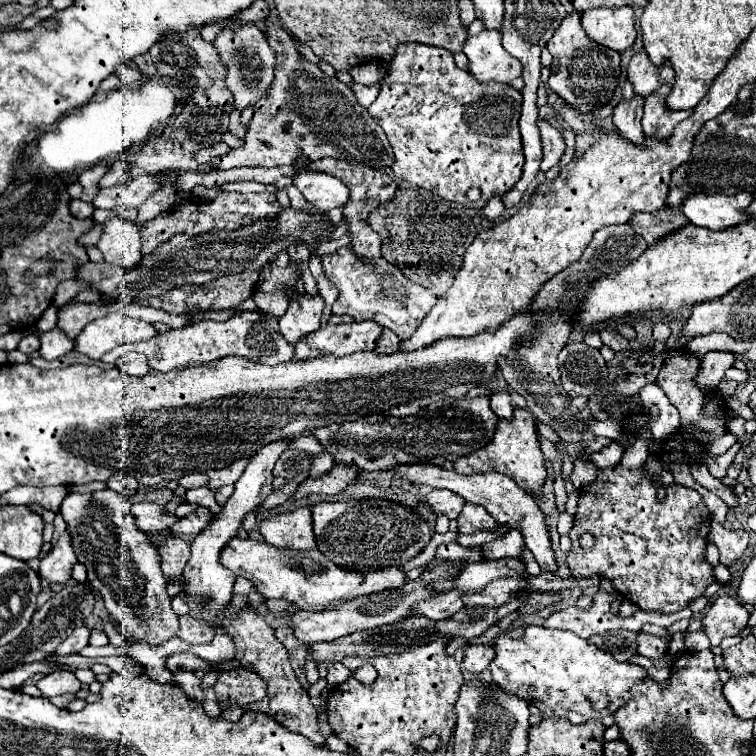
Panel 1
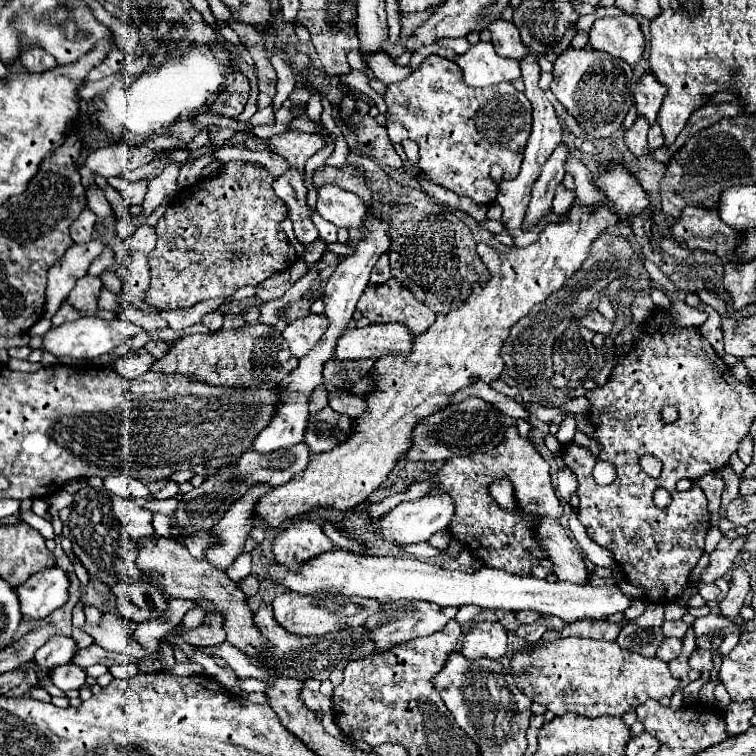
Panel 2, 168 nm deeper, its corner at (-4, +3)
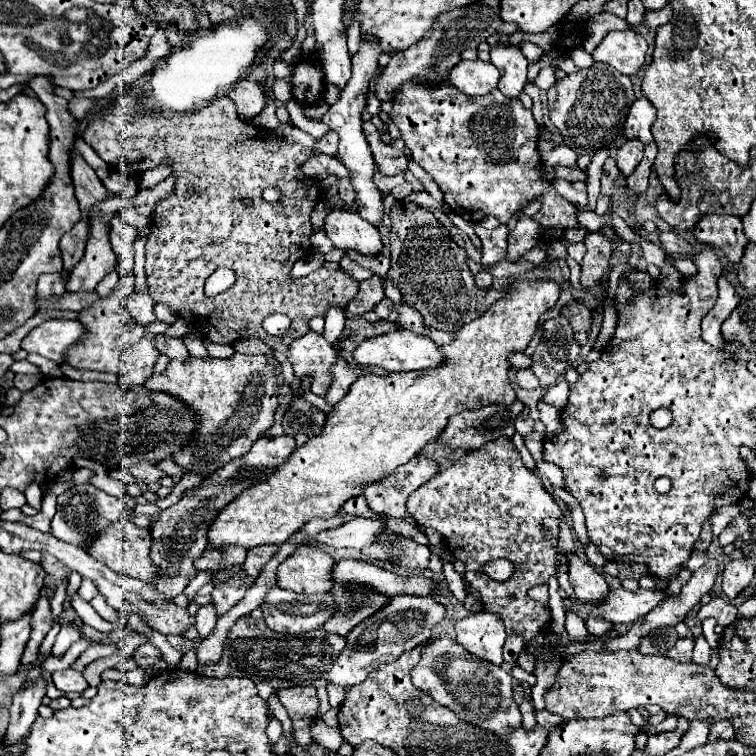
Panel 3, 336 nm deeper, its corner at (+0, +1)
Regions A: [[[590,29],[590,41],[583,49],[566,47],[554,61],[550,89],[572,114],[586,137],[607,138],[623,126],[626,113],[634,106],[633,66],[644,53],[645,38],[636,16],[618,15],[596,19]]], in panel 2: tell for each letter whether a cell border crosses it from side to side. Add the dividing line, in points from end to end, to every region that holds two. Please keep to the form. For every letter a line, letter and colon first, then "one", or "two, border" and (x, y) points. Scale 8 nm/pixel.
A: two, border (588, 44), (593, 48), (626, 60), (632, 66)

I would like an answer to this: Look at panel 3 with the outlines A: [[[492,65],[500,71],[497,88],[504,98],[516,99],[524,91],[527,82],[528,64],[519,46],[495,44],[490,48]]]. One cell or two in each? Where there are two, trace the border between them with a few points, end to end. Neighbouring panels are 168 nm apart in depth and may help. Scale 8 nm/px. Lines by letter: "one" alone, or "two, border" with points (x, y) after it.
A: one

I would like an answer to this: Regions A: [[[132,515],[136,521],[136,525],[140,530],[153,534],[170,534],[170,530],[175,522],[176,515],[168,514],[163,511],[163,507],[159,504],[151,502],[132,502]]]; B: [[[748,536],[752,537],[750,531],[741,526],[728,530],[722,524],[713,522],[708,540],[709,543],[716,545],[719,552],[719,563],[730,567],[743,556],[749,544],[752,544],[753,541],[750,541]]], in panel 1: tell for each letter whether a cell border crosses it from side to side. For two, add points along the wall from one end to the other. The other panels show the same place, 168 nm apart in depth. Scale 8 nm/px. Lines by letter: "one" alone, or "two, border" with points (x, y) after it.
A: one
B: one

